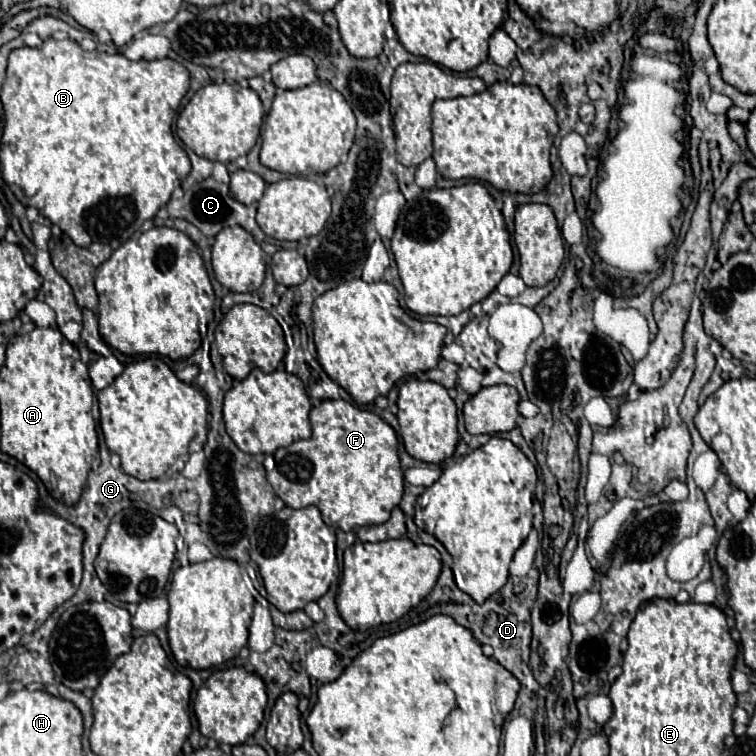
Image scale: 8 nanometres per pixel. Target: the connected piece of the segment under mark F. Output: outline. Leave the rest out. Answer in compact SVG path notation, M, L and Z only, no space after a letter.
M323 400L309 412L313 434L307 440L297 440L289 448L279 448L275 456L275 470L267 474L273 492L289 508L317 506L325 524L341 528L345 532L361 526L373 526L387 522L391 510L399 506L403 498L403 470L397 454L397 434L377 414L359 410L345 400Z

